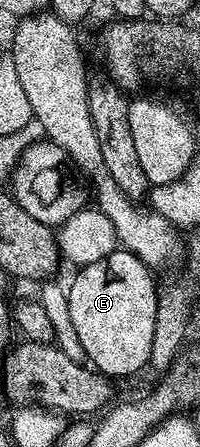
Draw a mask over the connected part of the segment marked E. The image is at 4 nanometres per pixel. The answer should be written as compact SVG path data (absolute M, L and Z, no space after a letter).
M124 248L112 250L103 260L95 260L95 264L87 264L76 271L73 283L68 283L69 303L71 304L71 324L75 324L75 332L79 336L79 344L83 344L83 352L88 365L97 373L107 378L120 380L128 374L137 374L149 366L151 356L151 340L155 337L155 312L159 289L153 283L154 271Z

